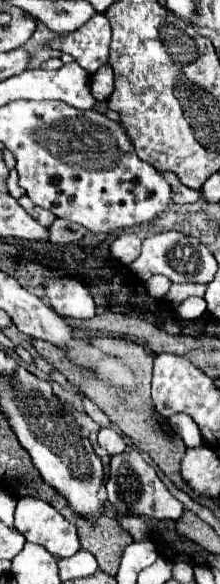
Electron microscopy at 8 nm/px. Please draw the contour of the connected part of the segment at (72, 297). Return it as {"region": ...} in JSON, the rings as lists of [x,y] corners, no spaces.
{"region":[[[49,277],[43,283],[43,289],[45,289],[45,297],[49,305],[61,317],[77,319],[77,321],[95,317],[93,297],[81,281],[73,277],[57,277],[57,279]]]}

